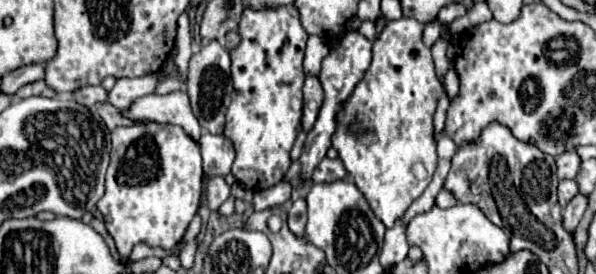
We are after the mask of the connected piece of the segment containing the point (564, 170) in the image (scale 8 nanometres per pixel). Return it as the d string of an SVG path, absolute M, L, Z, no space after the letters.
M564 152L556 158L556 176L562 178L574 178L580 168L580 156L576 152Z

